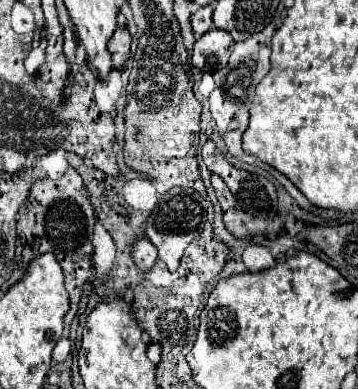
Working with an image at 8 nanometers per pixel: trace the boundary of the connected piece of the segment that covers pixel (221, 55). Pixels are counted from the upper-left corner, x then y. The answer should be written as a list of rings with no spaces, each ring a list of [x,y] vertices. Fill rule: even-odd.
[[[212,28],[202,38],[196,40],[192,52],[192,64],[202,72],[216,72],[218,68],[224,68],[228,64],[232,44],[234,40],[228,32]]]

